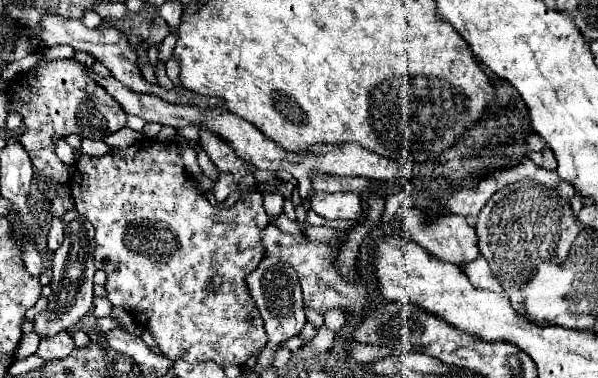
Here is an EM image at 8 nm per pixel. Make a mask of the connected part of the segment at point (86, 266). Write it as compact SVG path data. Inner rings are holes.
M69 211L63 217L63 225L65 225L65 241L53 255L53 279L51 279L53 293L47 297L47 301L49 301L47 309L43 313L39 313L33 321L33 331L41 339L53 337L61 331L69 333L71 329L75 329L77 323L81 321L81 317L91 309L91 301L93 301L93 275L97 271L95 263L93 263L95 229L77 211Z

